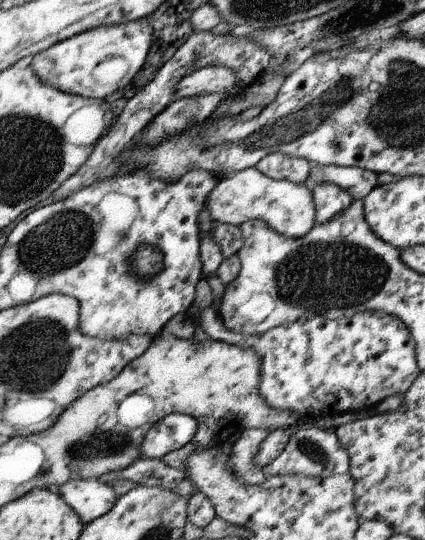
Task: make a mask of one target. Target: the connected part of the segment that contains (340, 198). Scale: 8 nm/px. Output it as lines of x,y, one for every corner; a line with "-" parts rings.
316,183
311,186
315,199
315,222
327,223
334,215
350,206
353,196
334,183

